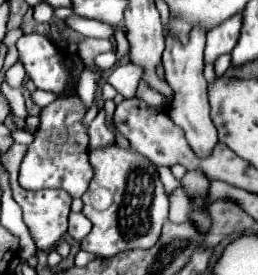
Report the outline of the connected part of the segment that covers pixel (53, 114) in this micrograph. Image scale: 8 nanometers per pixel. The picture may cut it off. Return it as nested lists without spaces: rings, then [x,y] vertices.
[[[68,56],[66,68],[70,74],[66,90],[70,90],[72,94],[66,94],[40,110],[40,126],[20,166],[20,186],[31,191],[62,188],[72,198],[80,198],[88,190],[88,184],[94,176],[92,166],[88,162],[88,126],[82,124],[88,108],[76,94],[76,84],[80,80],[80,74],[84,72],[84,64],[78,56]]]

